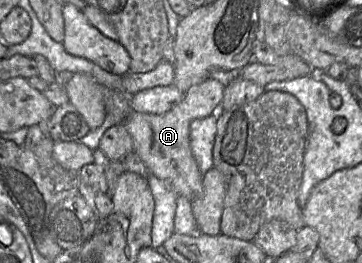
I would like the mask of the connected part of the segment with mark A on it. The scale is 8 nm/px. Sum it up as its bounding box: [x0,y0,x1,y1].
[122,77,225,201]

